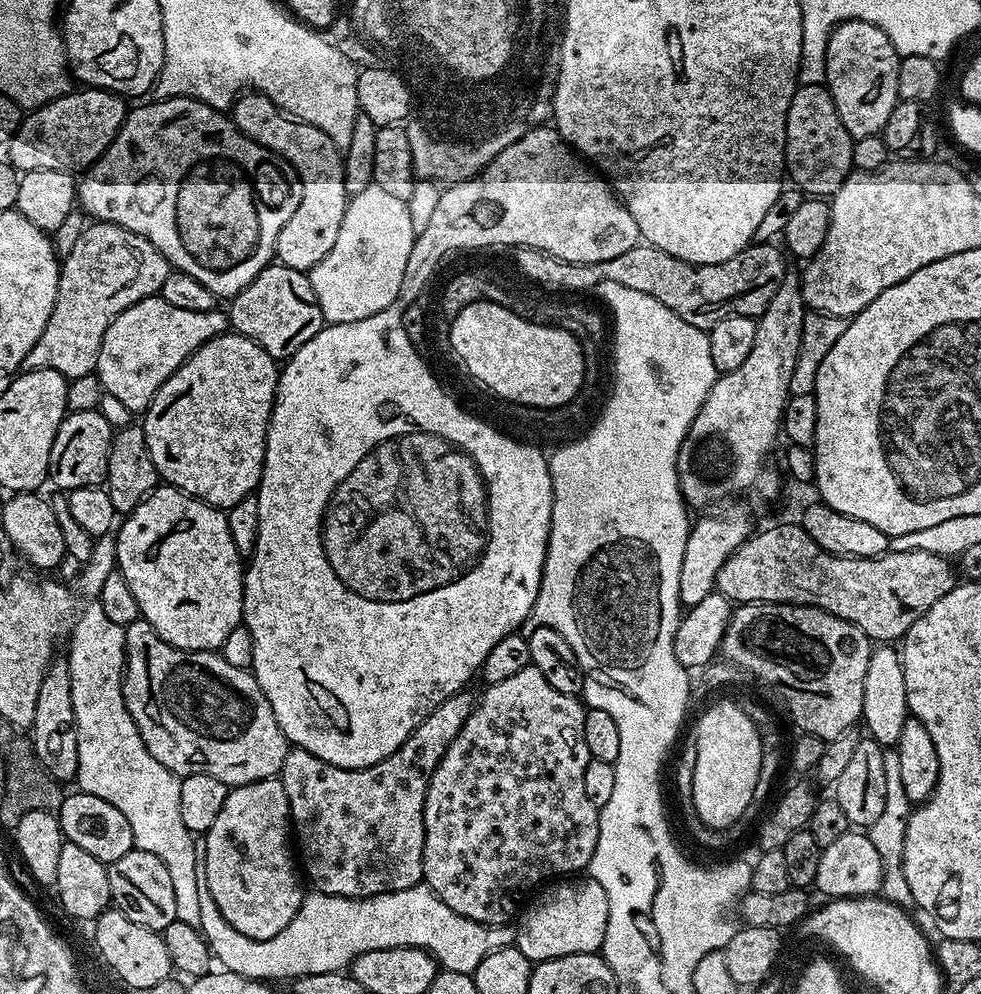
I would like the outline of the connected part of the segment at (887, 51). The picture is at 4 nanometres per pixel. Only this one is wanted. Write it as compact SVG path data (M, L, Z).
M843 20L832 29L824 55L823 83L834 98L838 118L853 141L879 136L884 131L894 106L900 103L898 66L902 57L896 47L870 22Z

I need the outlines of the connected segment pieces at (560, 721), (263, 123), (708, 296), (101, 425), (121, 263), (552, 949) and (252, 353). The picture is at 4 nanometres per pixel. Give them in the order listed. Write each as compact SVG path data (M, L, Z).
M531 666L519 670L518 674L514 674L512 678L508 678L504 682L489 684L483 690L485 692L478 696L472 713L466 718L462 730L458 730L458 738L454 738L454 742L450 742L442 762L438 762L428 783L424 803L423 883L432 888L436 897L442 902L446 902L446 906L450 906L450 910L479 924L508 926L517 919L525 901L544 884L543 880L552 882L557 878L568 878L573 875L571 872L580 872L584 867L587 869L591 865L592 855L598 842L600 813L594 806L594 802L590 802L590 798L586 798L586 786L582 782L582 778L586 778L586 766L590 759L584 733L585 705L575 696L558 694L558 690L554 690L550 686L550 682L546 682L546 678L542 678L542 670Z
M249 90L237 96L230 109L230 118L242 134L257 140L281 161L289 160L291 171L299 174L302 202L298 202L298 210L290 214L290 222L282 226L282 234L278 234L275 259L299 272L311 273L312 267L330 254L330 246L334 246L338 239L338 230L342 230L342 218L350 199L344 181L341 149L313 124L303 124L281 112L261 92Z
M643 242L637 243L635 248L618 254L618 258L606 258L606 262L590 262L589 264L559 260L544 252L539 252L537 248L516 248L514 254L516 254L516 268L524 275L523 279L545 290L551 290L556 294L591 293L602 282L618 282L618 286L626 286L626 290L638 290L638 294L646 294L654 298L654 302L662 302L662 306L666 306L666 310L682 318L682 322L707 330L718 322L722 322L722 318L735 316L759 318L766 310L766 306L770 306L770 298L774 298L778 286L782 286L786 271L785 253L779 247L776 249L776 246L772 242L753 242L738 254L734 254L734 258L726 258L726 262L717 264L682 262L682 258L674 258L674 254L666 254L666 250L658 250L658 246Z
M68 412L58 426L54 446L50 450L48 480L61 493L67 494L82 486L100 486L108 478L108 455L114 430L106 418L94 412Z
M89 223L82 238L78 238L78 243L74 245L74 250L70 250L70 254L63 257L58 298L54 302L50 322L46 322L46 330L42 330L42 338L34 342L30 354L26 354L23 367L27 370L58 370L58 374L65 376L68 381L93 375L98 354L102 350L102 338L110 322L114 322L114 318L118 318L122 310L157 295L162 282L166 282L169 271L168 259L146 238L117 224Z
M591 878L574 881L549 885L549 889L543 889L517 919L514 946L533 964L564 957L566 954L597 953L603 949L606 922L609 921L606 892Z
M235 334L216 336L203 344L170 378L166 378L142 416L146 446L161 481L205 504L227 510L253 495L264 469L268 423L276 404L278 364L262 346Z

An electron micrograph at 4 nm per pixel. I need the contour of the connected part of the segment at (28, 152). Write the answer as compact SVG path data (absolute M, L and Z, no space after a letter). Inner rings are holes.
M87 86L81 92L69 90L57 100L33 107L25 115L20 129L6 145L6 159L17 173L30 170L64 170L73 174L83 173L103 156L115 142L118 130L130 108L125 97L101 88Z

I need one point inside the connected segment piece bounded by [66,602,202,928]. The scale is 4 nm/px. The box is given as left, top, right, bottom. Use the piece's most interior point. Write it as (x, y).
(113, 763)

